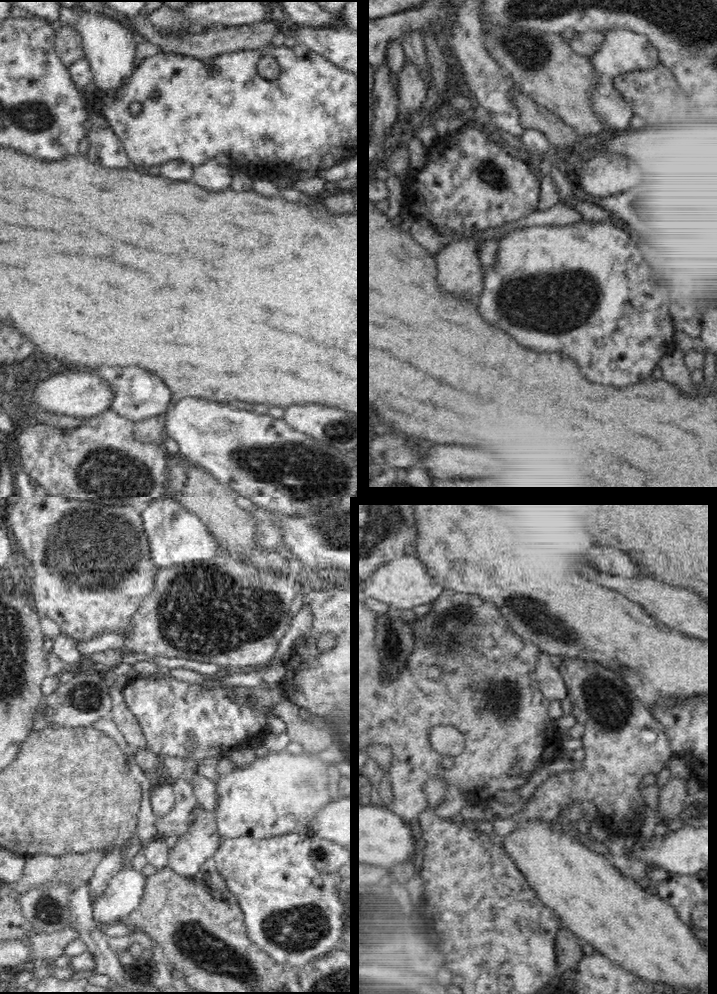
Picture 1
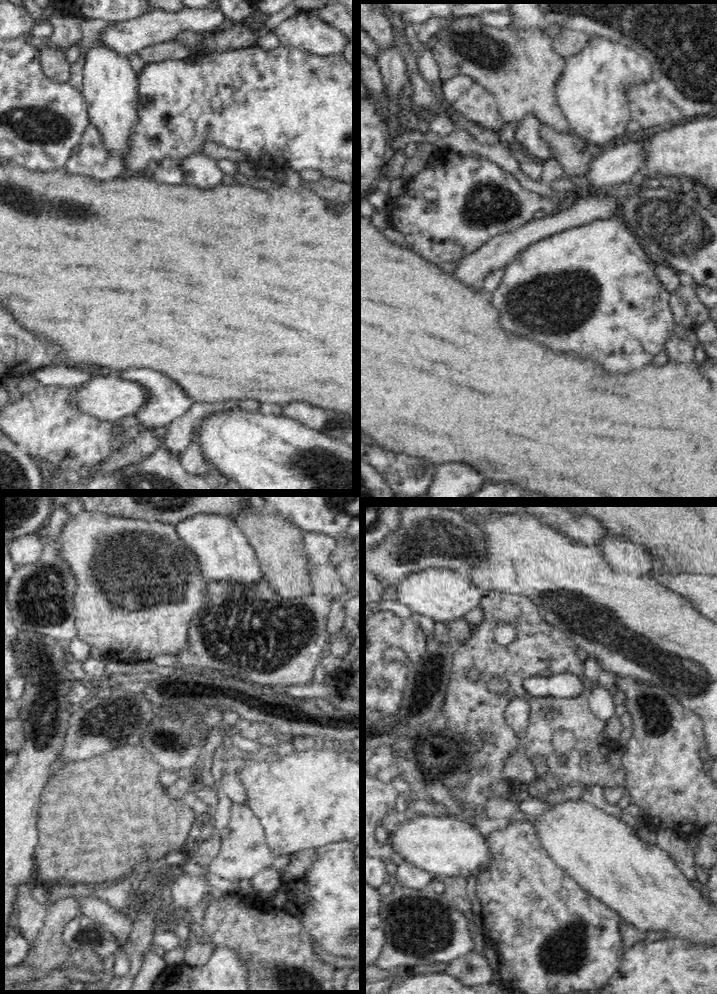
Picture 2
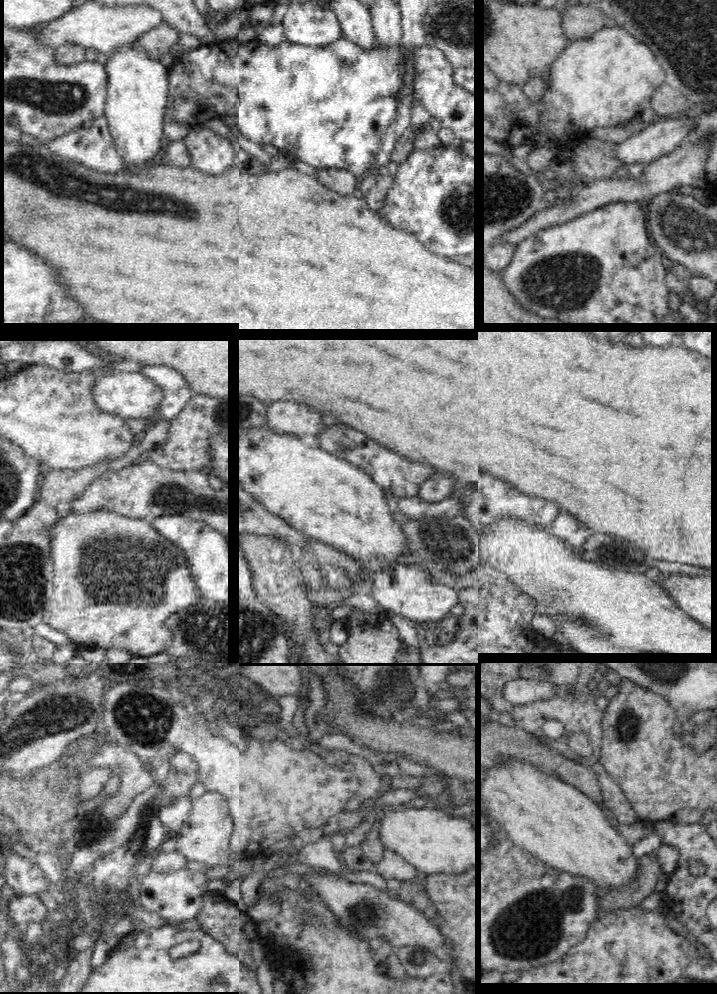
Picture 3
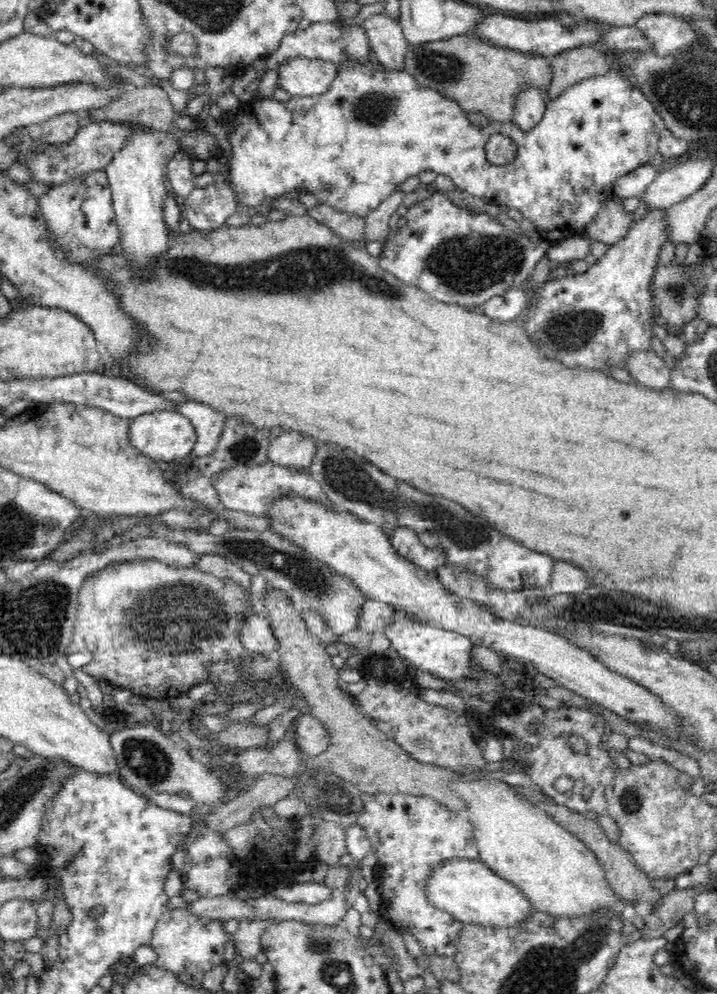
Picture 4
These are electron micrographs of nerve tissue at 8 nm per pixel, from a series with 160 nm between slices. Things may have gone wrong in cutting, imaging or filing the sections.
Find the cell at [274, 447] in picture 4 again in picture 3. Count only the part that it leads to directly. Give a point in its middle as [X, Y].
[293, 418]

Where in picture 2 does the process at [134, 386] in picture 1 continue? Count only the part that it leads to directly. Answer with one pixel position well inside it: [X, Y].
[170, 401]

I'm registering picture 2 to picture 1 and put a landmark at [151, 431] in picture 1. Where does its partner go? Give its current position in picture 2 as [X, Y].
[158, 438]

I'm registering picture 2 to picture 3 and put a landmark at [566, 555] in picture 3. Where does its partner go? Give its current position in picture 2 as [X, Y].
[597, 570]

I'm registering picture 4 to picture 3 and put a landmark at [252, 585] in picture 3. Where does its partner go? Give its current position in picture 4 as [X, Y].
[258, 627]

